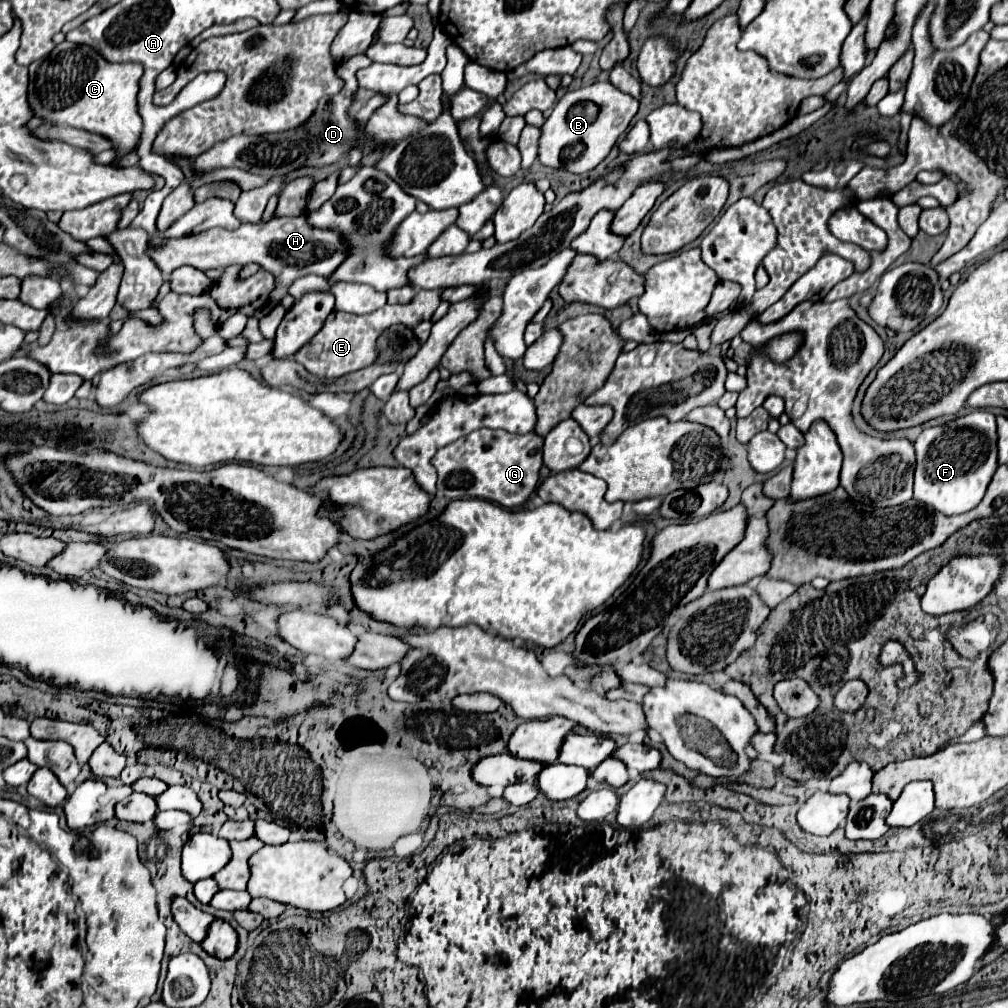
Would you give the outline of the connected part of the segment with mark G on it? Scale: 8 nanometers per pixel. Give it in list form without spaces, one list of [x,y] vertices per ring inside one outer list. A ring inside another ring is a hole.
[[[479,429],[443,447],[433,457],[439,481],[437,491],[447,499],[487,499],[503,507],[519,507],[535,491],[543,467],[543,437]]]

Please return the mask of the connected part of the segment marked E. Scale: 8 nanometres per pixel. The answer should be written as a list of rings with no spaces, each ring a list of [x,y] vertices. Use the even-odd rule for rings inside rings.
[[[421,289],[413,297],[413,301],[409,301],[407,305],[385,305],[369,315],[333,311],[333,313],[329,313],[323,329],[313,337],[313,341],[309,341],[309,345],[305,345],[305,349],[301,349],[301,353],[297,353],[295,361],[301,363],[307,371],[311,371],[319,377],[327,377],[327,379],[343,377],[347,373],[373,365],[377,361],[377,347],[375,347],[377,337],[391,325],[401,323],[405,327],[415,327],[421,321],[429,321],[431,315],[435,313],[437,305],[441,303],[439,295],[441,295],[441,291],[423,291]]]

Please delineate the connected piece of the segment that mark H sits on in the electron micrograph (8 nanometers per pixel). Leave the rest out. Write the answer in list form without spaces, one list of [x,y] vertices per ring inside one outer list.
[[[273,217],[269,223],[243,223],[235,231],[225,229],[209,229],[199,235],[189,235],[181,239],[157,239],[157,247],[149,249],[149,255],[163,271],[163,275],[171,275],[175,269],[183,265],[191,265],[199,271],[205,269],[223,269],[227,265],[247,265],[259,263],[263,269],[271,271],[277,277],[277,289],[273,291],[273,303],[279,303],[283,295],[287,295],[287,287],[303,275],[315,273],[325,279],[331,277],[333,269],[341,265],[345,259],[345,237],[337,233],[337,229],[317,229],[307,223],[307,219],[299,217]]]

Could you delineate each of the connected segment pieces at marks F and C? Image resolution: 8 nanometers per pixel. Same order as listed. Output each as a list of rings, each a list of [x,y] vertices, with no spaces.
[[[973,411],[945,425],[923,429],[913,445],[917,455],[913,497],[945,515],[971,511],[983,499],[999,467],[995,415],[989,411]]]
[[[63,41],[55,45],[55,49],[45,55],[39,61],[33,61],[29,65],[29,103],[35,111],[35,115],[41,115],[45,121],[57,123],[57,125],[71,125],[85,131],[95,131],[99,135],[105,135],[115,143],[115,151],[119,155],[125,155],[135,149],[141,137],[143,121],[137,111],[137,93],[139,93],[139,79],[141,79],[141,63],[109,63],[105,57],[101,57],[93,47],[89,45],[73,45],[69,41]]]

